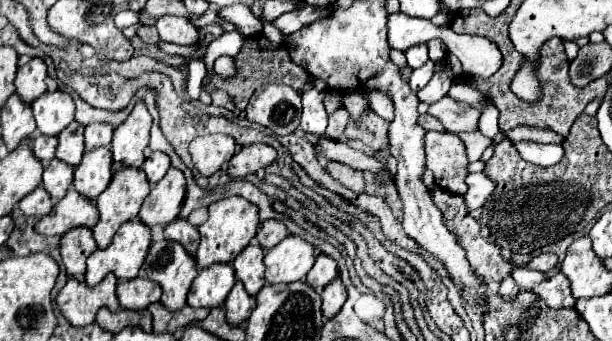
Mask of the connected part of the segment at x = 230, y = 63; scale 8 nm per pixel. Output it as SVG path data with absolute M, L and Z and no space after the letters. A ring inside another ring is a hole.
M224 56L224 58L218 58L218 62L214 64L214 70L222 76L222 78L230 78L236 74L236 68L234 68L234 60Z

